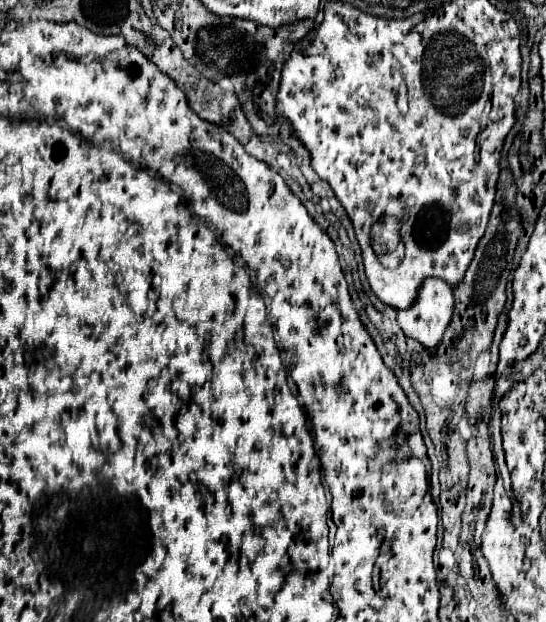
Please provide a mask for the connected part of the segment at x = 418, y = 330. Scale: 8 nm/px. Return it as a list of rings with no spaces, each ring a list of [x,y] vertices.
[[[427,279],[421,287],[421,295],[417,297],[417,303],[413,303],[409,309],[397,309],[397,321],[407,337],[417,339],[429,353],[435,353],[443,341],[445,329],[451,323],[453,307],[455,307],[453,287],[447,285],[443,279]]]

